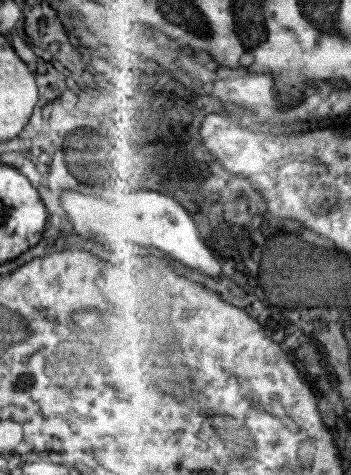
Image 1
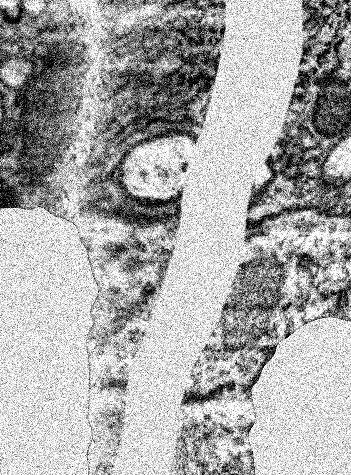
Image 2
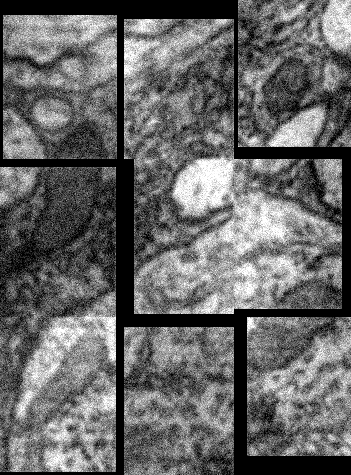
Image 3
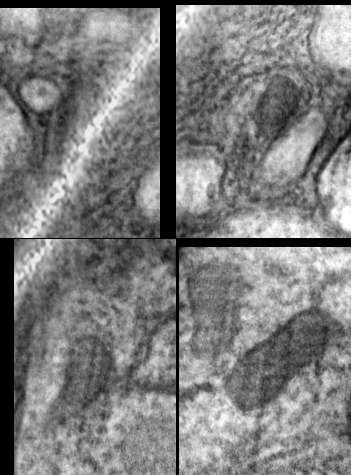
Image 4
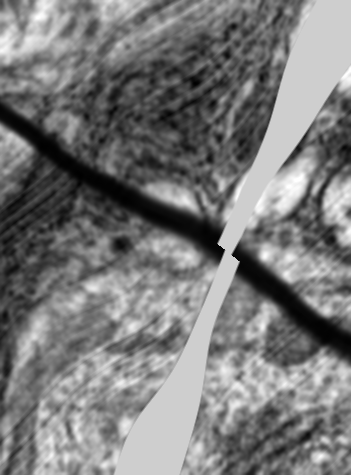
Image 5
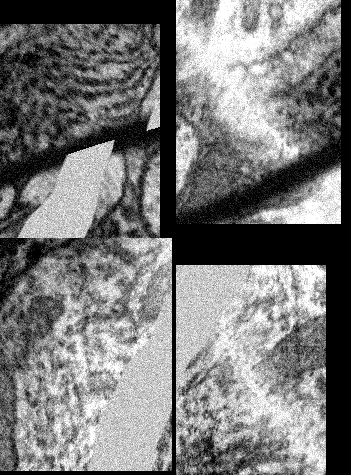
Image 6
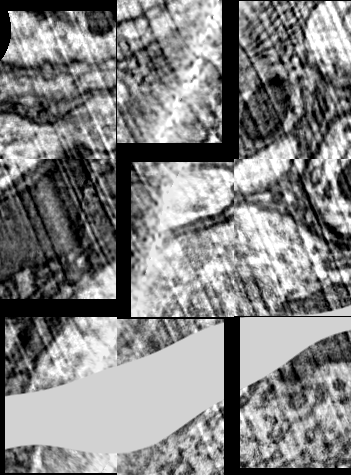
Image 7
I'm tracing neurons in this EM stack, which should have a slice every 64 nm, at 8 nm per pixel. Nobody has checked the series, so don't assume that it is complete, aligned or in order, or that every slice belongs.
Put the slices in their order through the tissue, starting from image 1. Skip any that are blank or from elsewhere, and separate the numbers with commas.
1, 7, 6, 5, 3, 4, 2

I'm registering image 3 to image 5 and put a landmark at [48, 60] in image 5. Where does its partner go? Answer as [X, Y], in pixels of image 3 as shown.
[82, 63]

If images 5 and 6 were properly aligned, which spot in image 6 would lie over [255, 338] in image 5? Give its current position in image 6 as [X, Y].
[204, 367]

